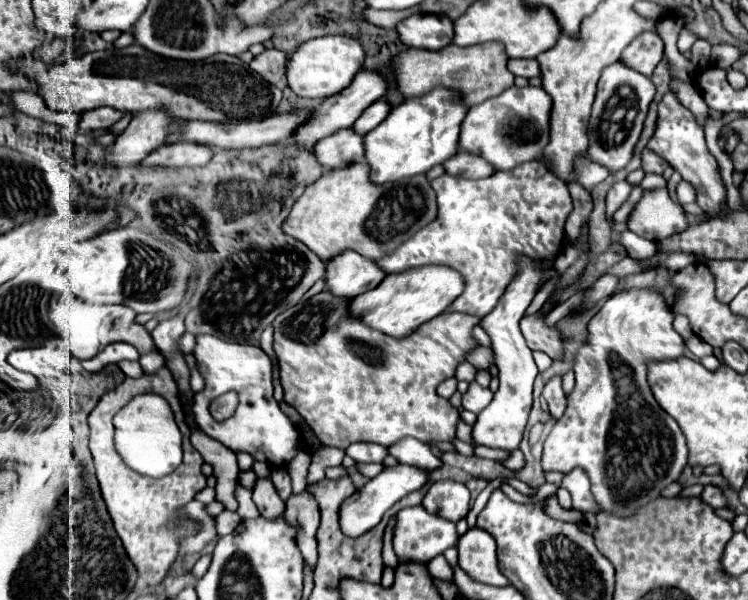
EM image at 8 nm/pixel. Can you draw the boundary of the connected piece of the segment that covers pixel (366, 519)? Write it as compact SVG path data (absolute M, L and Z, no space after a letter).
M398 464L394 468L384 468L376 478L372 478L366 486L358 488L352 496L348 496L342 502L342 508L340 508L340 528L342 528L342 532L350 538L362 536L364 532L372 530L380 522L382 514L394 502L398 502L402 496L406 496L414 490L420 490L424 484L426 484L426 470L422 470L422 468L414 468L414 466L406 466L406 464Z

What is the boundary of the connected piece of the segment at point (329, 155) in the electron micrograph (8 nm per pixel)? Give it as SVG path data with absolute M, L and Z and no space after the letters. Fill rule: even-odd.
M352 128L338 130L332 136L318 140L318 144L314 146L314 152L322 168L328 168L328 170L346 168L348 164L354 164L354 162L364 162L362 136L358 136Z

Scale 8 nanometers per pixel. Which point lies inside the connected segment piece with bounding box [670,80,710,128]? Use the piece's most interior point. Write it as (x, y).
(685, 92)

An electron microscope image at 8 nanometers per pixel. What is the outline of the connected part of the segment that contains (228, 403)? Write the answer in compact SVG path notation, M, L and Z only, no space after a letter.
M228 392L228 394L218 396L216 400L212 400L212 404L210 404L210 414L212 414L212 418L218 420L218 422L220 422L220 420L226 420L226 418L230 418L230 416L234 414L236 404L238 404L236 392Z

